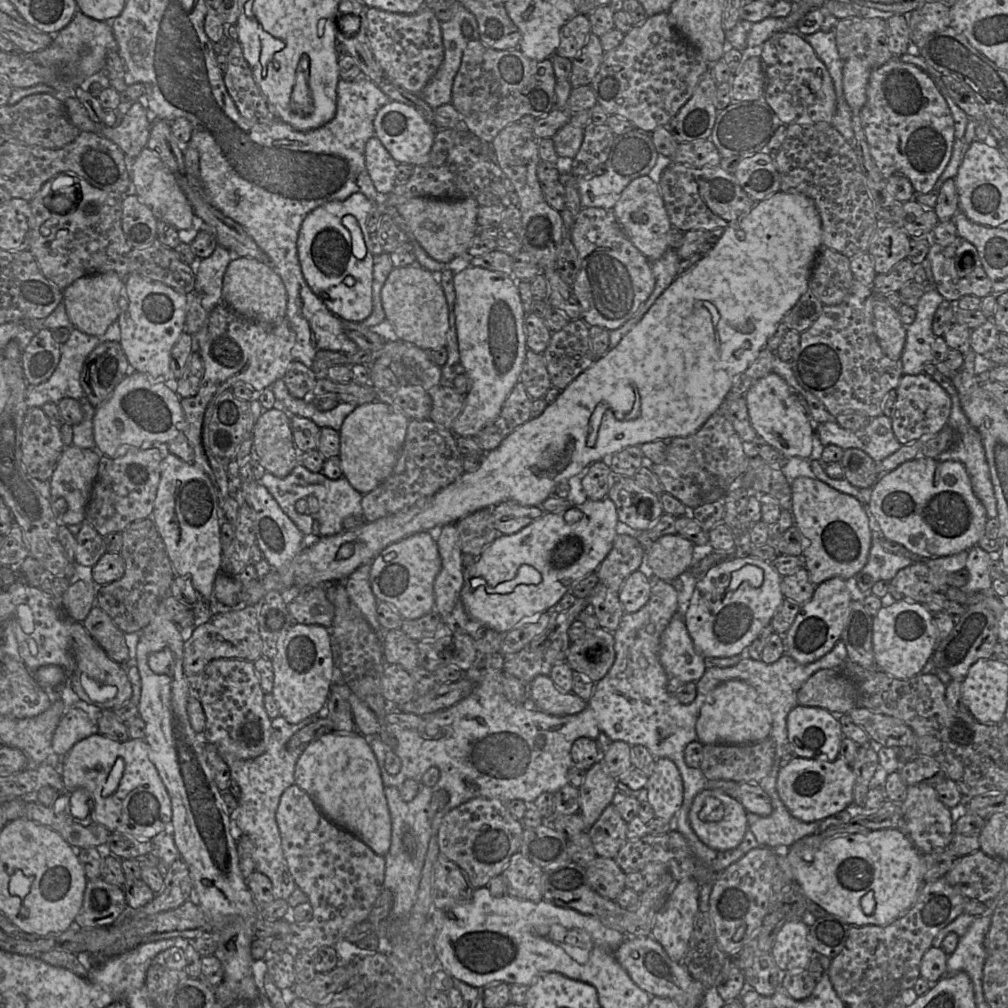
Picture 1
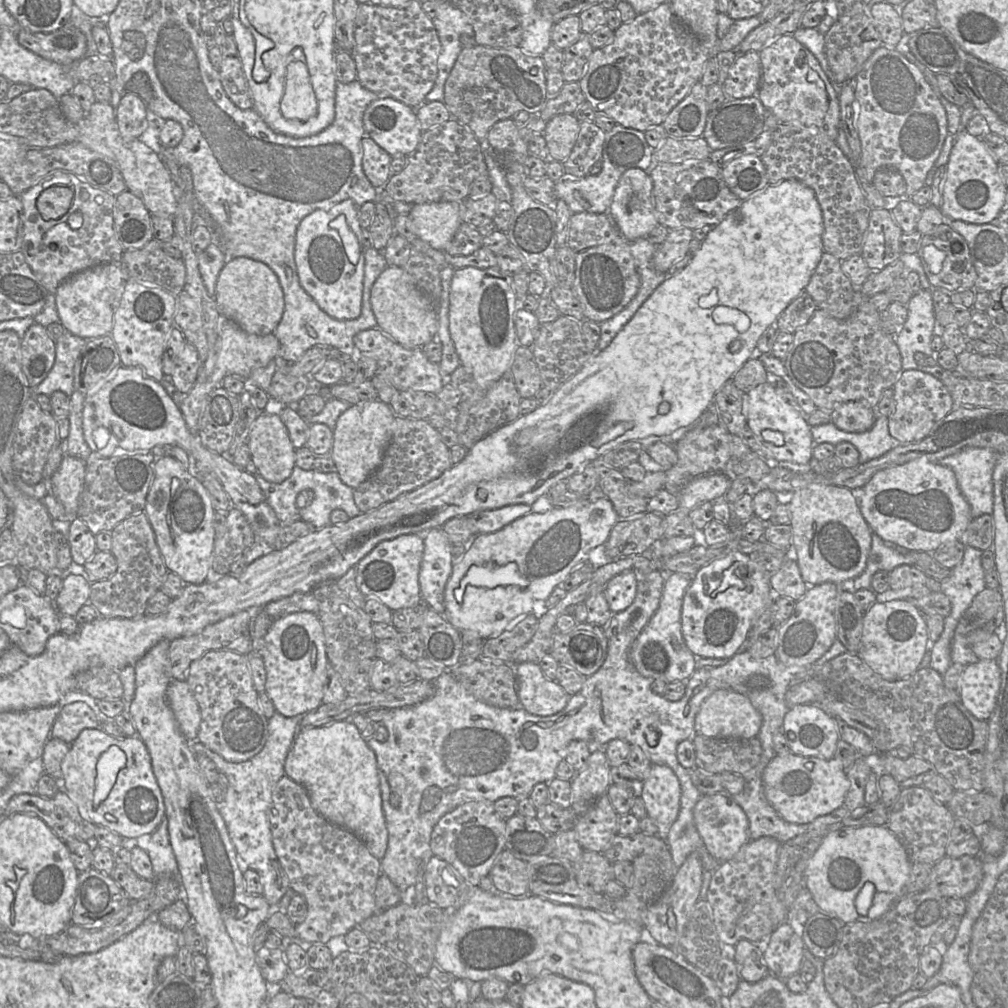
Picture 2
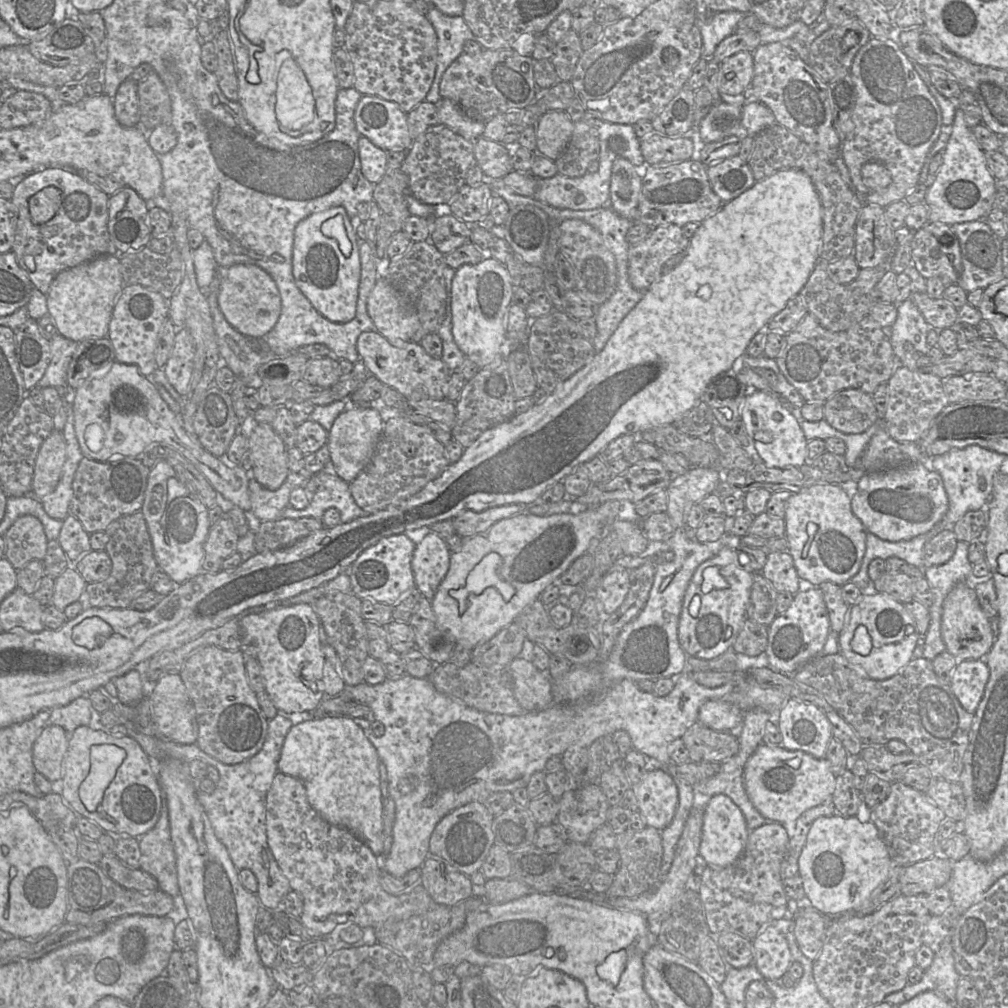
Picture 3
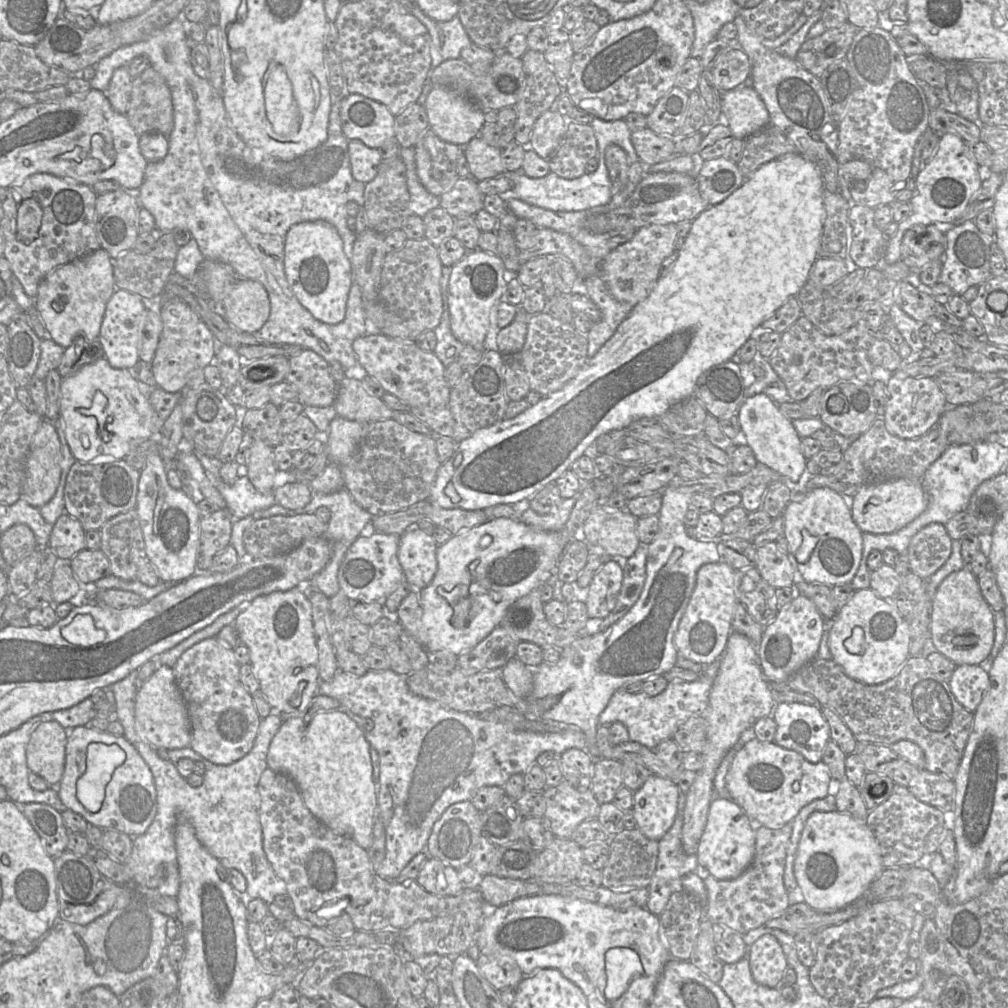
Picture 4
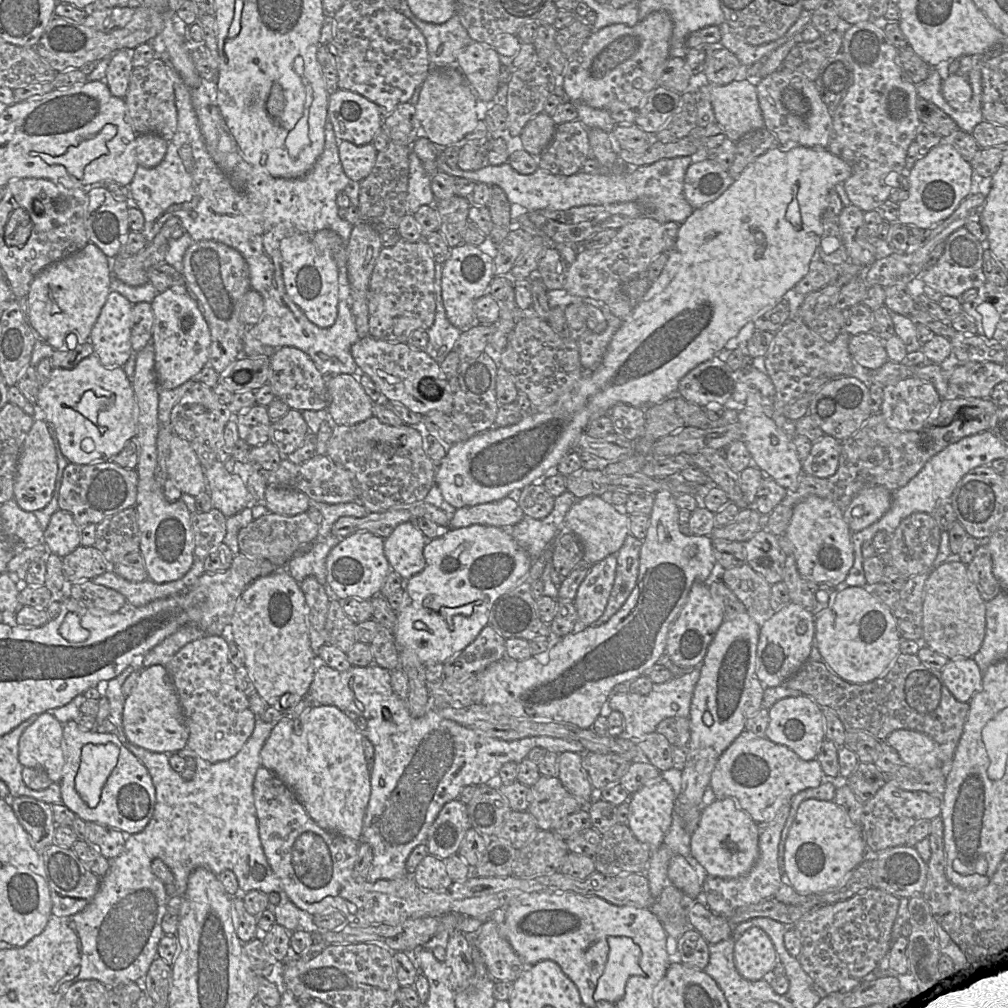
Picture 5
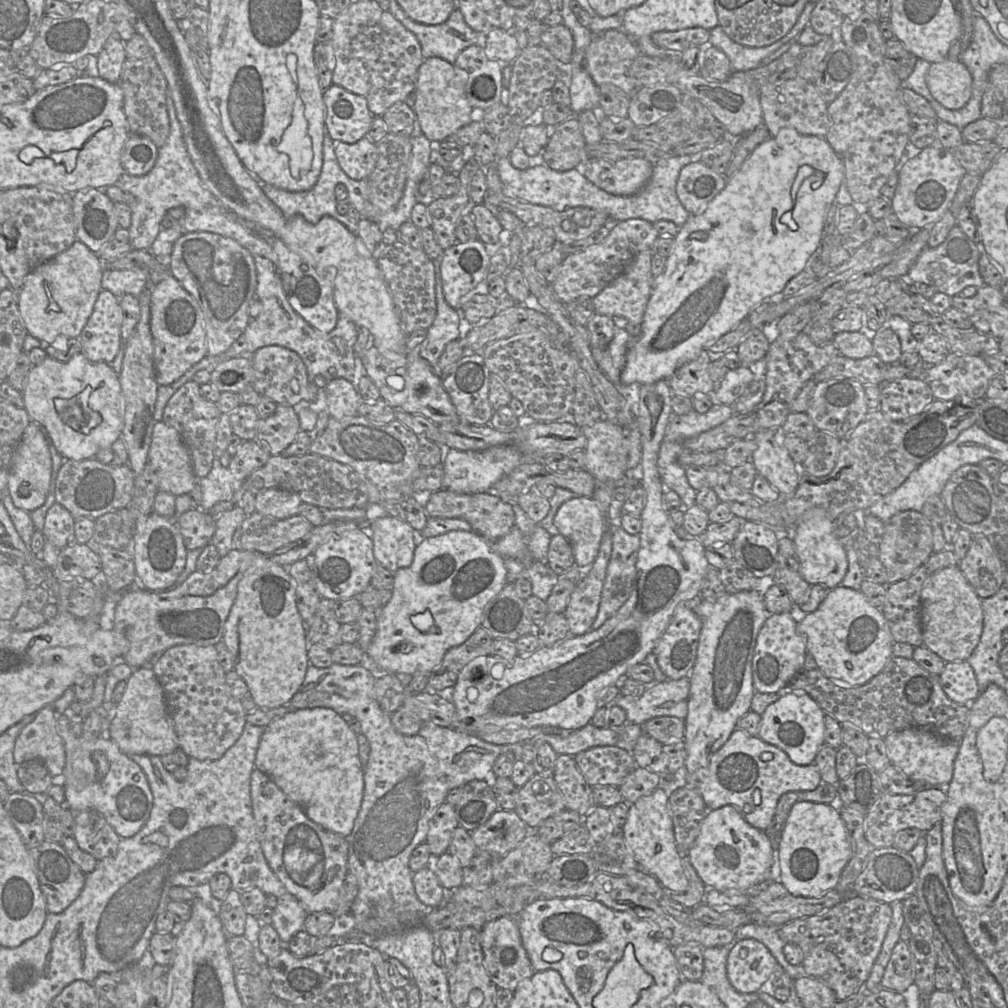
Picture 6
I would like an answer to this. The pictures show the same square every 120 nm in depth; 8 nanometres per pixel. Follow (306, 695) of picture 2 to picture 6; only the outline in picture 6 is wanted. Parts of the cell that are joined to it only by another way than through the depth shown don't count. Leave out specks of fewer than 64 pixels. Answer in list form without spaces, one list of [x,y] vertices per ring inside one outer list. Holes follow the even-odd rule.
[[[264,564],[246,572],[238,583],[222,641],[233,656],[234,670],[245,681],[258,708],[274,709],[289,703],[302,685],[310,663],[307,628],[296,606],[295,583],[287,567]]]

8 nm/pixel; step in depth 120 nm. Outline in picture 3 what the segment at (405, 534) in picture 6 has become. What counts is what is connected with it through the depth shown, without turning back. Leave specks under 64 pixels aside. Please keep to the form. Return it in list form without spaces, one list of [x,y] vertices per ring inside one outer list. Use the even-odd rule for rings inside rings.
[[[434,532],[416,544],[411,560],[415,586],[429,601],[434,598],[449,570],[450,555],[445,540]]]

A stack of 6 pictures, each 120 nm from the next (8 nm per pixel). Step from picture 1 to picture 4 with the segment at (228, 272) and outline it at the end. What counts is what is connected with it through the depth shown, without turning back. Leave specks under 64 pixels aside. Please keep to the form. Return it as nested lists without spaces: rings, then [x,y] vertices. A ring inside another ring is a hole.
[[[237,278],[223,299],[224,319],[242,332],[255,333],[268,320],[270,300],[264,286]]]

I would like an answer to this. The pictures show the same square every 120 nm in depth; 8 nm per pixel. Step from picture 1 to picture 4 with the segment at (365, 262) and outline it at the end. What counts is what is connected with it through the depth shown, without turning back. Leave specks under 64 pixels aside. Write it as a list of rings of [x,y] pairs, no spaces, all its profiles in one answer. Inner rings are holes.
[[[316,220],[293,225],[285,239],[284,270],[294,295],[317,320],[331,325],[344,320],[353,283],[351,261],[343,251],[342,239],[331,224]]]

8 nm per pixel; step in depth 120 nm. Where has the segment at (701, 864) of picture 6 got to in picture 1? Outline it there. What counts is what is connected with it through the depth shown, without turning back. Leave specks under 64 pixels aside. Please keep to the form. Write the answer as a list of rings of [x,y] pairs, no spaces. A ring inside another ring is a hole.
[[[705,789],[695,796],[689,811],[689,822],[698,838],[717,851],[736,848],[748,829],[747,811],[742,804],[737,799],[712,789]]]

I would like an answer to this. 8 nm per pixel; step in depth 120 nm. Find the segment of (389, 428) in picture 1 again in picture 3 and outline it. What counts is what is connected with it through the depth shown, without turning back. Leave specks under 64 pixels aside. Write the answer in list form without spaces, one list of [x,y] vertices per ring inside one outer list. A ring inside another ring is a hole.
[[[353,406],[335,419],[328,432],[327,445],[333,472],[342,480],[351,483],[372,458],[381,437],[384,421],[380,412],[370,406]]]

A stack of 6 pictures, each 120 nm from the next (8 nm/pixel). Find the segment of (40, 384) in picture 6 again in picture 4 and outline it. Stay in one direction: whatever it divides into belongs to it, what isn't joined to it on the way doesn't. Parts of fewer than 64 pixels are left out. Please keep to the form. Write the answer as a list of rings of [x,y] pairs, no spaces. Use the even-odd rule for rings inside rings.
[[[100,358],[97,361],[82,366],[73,375],[64,377],[61,382],[60,387],[60,417],[65,421],[65,438],[68,446],[77,461],[88,463],[90,460],[98,456],[113,456],[116,460],[124,459],[131,448],[131,442],[133,440],[147,440],[147,439],[157,439],[164,421],[158,416],[157,412],[151,405],[149,398],[146,397],[139,389],[139,382],[135,379],[129,369],[126,368],[113,368],[106,358]]]

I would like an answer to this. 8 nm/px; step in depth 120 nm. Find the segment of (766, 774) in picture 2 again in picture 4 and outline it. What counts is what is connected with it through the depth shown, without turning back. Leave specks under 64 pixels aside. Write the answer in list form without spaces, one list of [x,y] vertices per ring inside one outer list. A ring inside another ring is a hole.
[[[754,738],[745,742],[737,750],[726,775],[726,786],[732,800],[752,821],[771,829],[777,829],[791,822],[805,805],[826,797],[829,794],[831,780],[830,769],[823,761],[810,763],[800,753],[785,749],[774,741],[762,742]]]

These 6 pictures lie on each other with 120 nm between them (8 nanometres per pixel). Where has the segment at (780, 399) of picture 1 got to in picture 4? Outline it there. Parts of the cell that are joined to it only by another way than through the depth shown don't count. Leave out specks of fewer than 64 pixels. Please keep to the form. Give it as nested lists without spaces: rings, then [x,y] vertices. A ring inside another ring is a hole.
[[[764,393],[746,398],[739,408],[739,423],[743,432],[743,439],[740,444],[747,444],[752,449],[757,462],[779,473],[782,479],[792,487],[797,484],[806,471],[807,459],[802,452],[801,438],[793,427],[792,421],[781,413],[779,405]]]

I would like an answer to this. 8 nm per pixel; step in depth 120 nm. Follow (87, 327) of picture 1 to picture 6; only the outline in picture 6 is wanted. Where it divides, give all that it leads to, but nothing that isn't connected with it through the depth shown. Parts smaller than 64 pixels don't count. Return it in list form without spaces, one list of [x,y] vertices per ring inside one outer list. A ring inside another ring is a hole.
[[[76,240],[62,253],[39,264],[24,278],[17,292],[18,308],[28,334],[55,349],[64,350],[69,338],[77,338],[102,290],[104,262],[83,242]]]

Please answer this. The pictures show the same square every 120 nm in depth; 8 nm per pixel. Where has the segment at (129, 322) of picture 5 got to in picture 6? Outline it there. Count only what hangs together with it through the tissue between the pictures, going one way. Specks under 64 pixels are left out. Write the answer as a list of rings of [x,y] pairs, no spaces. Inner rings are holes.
[[[102,289],[91,316],[76,338],[81,344],[81,353],[92,362],[112,362],[120,350],[122,322],[119,298]]]

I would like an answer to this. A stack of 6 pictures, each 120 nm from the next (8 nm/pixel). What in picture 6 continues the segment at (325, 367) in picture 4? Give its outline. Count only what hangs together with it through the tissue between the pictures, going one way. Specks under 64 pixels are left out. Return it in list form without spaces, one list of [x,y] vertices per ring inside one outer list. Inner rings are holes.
[[[269,345],[256,350],[251,359],[252,388],[262,397],[267,397],[276,404],[287,404],[292,407],[300,401],[312,403],[316,399],[319,388],[309,381],[306,366],[296,352],[279,345]]]

